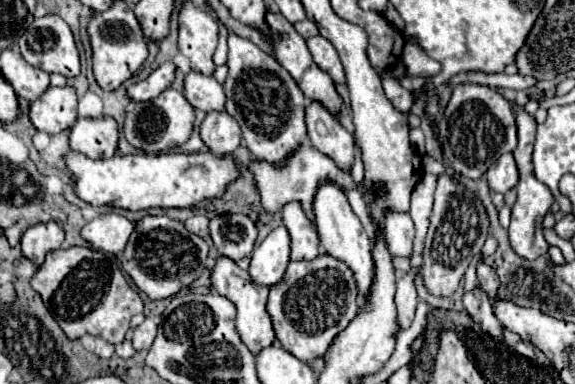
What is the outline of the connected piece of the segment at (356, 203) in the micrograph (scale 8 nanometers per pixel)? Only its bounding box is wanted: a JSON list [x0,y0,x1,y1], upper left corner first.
[347,187,375,246]

